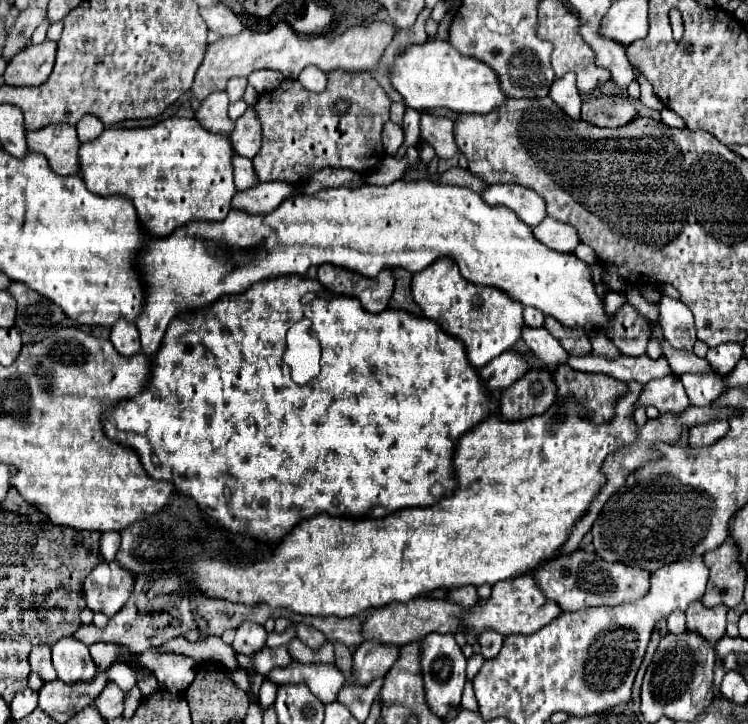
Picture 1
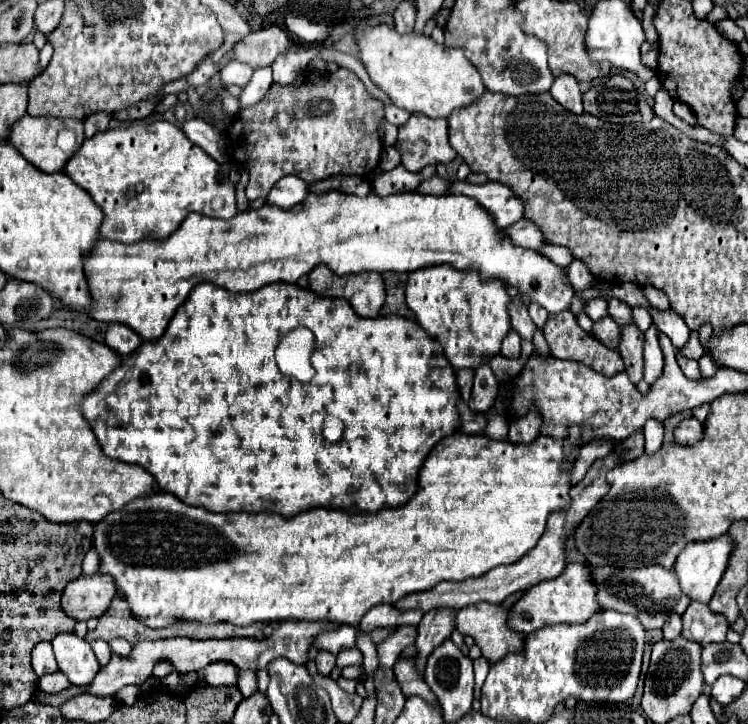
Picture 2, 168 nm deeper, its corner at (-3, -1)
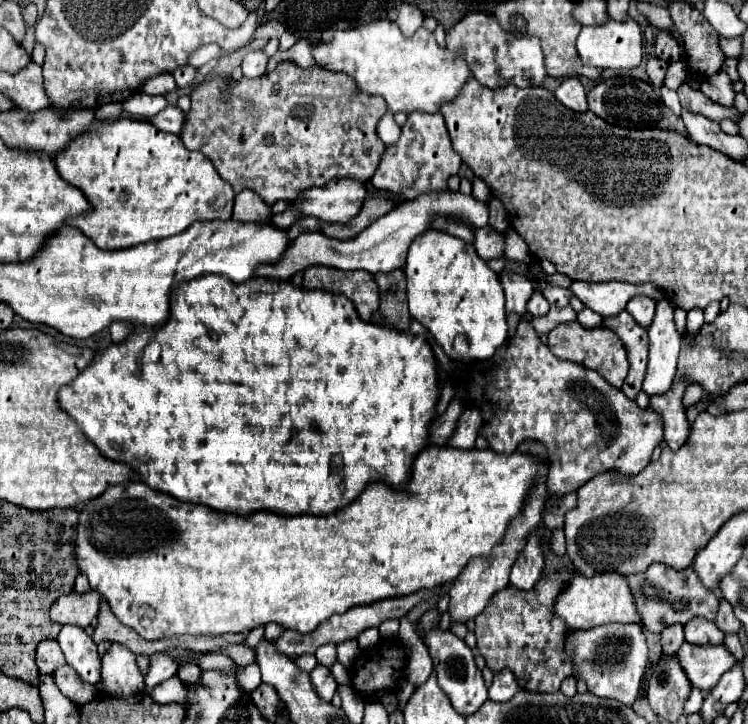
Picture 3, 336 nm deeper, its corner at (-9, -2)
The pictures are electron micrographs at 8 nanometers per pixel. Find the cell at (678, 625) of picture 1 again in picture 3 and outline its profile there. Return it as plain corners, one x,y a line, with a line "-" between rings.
669,625
665,631
661,631
661,647
665,655
673,655
683,645
683,625

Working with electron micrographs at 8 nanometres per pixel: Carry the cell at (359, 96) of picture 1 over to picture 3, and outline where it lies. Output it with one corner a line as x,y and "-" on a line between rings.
281,61
275,71
257,79
233,81
231,77
215,77
201,85
193,85
191,109
185,113
181,139
187,149
207,155
221,177
235,193
243,189
255,191
267,205
275,201
297,201
311,187
323,187
333,179
351,177
367,183
379,167
385,143
377,137
377,121
387,111
385,101
359,95
355,83
347,75
335,75
321,67
303,69
293,61

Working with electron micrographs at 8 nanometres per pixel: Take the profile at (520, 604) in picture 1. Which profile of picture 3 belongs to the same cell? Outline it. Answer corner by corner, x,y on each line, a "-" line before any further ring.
575,573
571,583
557,597
555,613
567,623
571,629
591,629
607,623
641,623
641,615
637,615
637,605
627,583
625,575
619,573
601,573
593,577
585,577

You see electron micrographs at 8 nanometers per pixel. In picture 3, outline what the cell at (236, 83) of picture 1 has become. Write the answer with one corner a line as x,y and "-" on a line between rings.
249,51
241,63
241,69
243,69
243,75
249,77
249,79
255,79
255,77
261,77
267,69
267,61
269,57
263,53
263,51

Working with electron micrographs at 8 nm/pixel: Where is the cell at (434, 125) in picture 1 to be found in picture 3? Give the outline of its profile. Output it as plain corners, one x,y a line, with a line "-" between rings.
409,113
405,125
401,127
401,137
397,145
387,145
381,157
381,163
371,177
371,185
379,191
387,191
393,195
393,201
407,203
409,199
417,199
417,195
429,191
447,191
447,179
457,175
461,167
461,157
451,147
451,139
447,135
447,127
443,117
425,115
425,113

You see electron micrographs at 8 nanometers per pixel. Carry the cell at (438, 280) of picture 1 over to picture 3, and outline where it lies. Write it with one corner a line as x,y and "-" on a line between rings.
427,231
409,247
407,263
407,299
409,313
429,331
447,357
453,355
453,339
461,333
467,343
467,359
489,359
507,339
505,299
501,281
489,265
479,259
473,245
441,231

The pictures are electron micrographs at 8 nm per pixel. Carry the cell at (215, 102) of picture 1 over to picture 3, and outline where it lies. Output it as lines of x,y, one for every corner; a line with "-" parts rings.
183,65
183,67
177,67
171,71
171,75
175,77
175,83
177,87
189,87
193,85
193,79
195,79
195,69
191,65

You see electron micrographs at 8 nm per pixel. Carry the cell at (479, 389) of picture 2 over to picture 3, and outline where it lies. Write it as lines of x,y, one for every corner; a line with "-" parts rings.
465,409
461,419
457,419
457,427
447,441
449,447
461,447
461,449
471,449
477,439
477,431
481,425
481,413
477,409

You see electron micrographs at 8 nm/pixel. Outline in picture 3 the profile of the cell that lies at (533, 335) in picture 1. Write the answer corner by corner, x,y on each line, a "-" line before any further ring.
499,273
499,281
505,291
505,307
507,311
515,311
519,315
527,313
527,301
531,293
535,291
533,281
529,277
517,275
517,273

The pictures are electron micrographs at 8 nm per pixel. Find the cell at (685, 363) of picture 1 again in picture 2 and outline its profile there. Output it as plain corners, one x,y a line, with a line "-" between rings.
609,298
609,316
615,318
615,322
621,326
635,326
631,306
619,298

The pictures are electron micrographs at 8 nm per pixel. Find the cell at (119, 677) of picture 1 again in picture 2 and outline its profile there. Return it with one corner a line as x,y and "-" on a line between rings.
125,686
117,692
117,700
125,706
133,706
137,702
137,696
139,696
139,686

